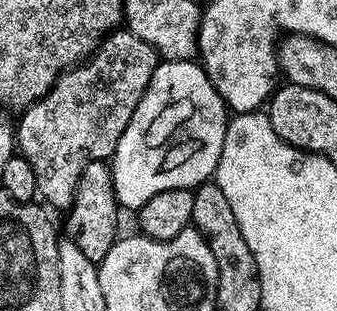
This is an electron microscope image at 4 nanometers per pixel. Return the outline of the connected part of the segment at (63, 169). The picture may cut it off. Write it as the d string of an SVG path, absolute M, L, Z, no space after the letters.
M126 29L113 31L99 44L99 50L90 59L63 72L44 99L37 100L18 116L17 151L25 157L25 161L29 161L29 165L33 165L39 190L38 198L48 208L70 208L77 183L81 181L81 173L85 173L85 165L110 160L115 154L117 141L121 141L121 133L125 133L125 125L129 125L133 109L137 109L153 77L156 62L155 50L145 41L141 41L141 37Z

